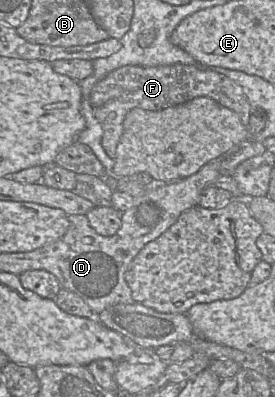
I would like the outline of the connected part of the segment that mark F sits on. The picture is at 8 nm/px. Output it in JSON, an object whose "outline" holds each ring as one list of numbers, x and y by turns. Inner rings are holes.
{"outline":[[185,64,157,67,123,66,111,71,94,85,90,93,93,114,103,129,101,143,104,151,115,160,117,145,123,132,123,121,130,110,140,108,160,111,197,97,213,99,221,106,235,112,242,124,248,127,252,108,242,88,222,74]]}

